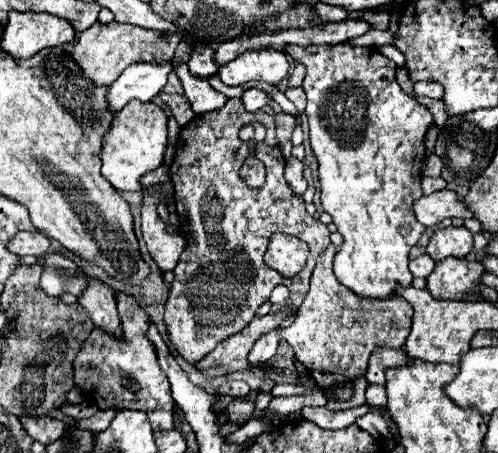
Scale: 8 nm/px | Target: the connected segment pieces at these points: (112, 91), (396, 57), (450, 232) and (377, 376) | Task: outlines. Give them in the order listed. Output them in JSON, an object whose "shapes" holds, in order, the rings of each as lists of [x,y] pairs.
{"shapes":[[[[148,63],[130,65],[108,87],[108,93],[106,93],[108,111],[116,113],[116,111],[120,111],[132,99],[150,101],[166,85],[168,73],[170,73],[170,63],[166,63],[162,67],[154,67],[154,65],[148,65]]],[[[385,45],[380,47],[380,53],[391,59],[398,67],[404,67],[406,60],[404,55],[394,45]]],[[[446,227],[438,229],[426,247],[426,255],[430,255],[436,263],[446,257],[466,257],[472,251],[472,233],[466,227]]],[[[376,349],[372,353],[370,365],[368,365],[368,375],[366,381],[372,385],[384,385],[386,383],[386,371],[394,369],[394,367],[402,367],[408,365],[412,361],[408,361],[406,351],[404,349]]]]}

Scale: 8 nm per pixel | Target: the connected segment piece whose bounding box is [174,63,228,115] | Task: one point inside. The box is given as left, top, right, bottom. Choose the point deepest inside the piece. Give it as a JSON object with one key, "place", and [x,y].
{"place":[203,97]}

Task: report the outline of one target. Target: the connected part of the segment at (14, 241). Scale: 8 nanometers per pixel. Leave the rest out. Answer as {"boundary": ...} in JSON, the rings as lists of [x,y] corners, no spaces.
{"boundary":[[[22,231],[22,233],[16,233],[8,243],[8,251],[16,253],[16,255],[34,255],[34,257],[40,257],[46,253],[50,241],[44,233],[28,233],[28,231]]]}

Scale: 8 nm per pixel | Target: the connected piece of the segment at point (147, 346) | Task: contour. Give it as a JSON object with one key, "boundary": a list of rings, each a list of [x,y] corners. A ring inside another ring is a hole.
{"boundary":[[[124,291],[116,293],[116,307],[122,323],[122,335],[114,337],[104,329],[94,327],[74,359],[76,387],[80,387],[100,409],[122,407],[144,411],[152,423],[152,429],[174,429],[174,399],[170,395],[170,383],[158,365],[154,345],[146,337],[150,317],[138,301]]]}

